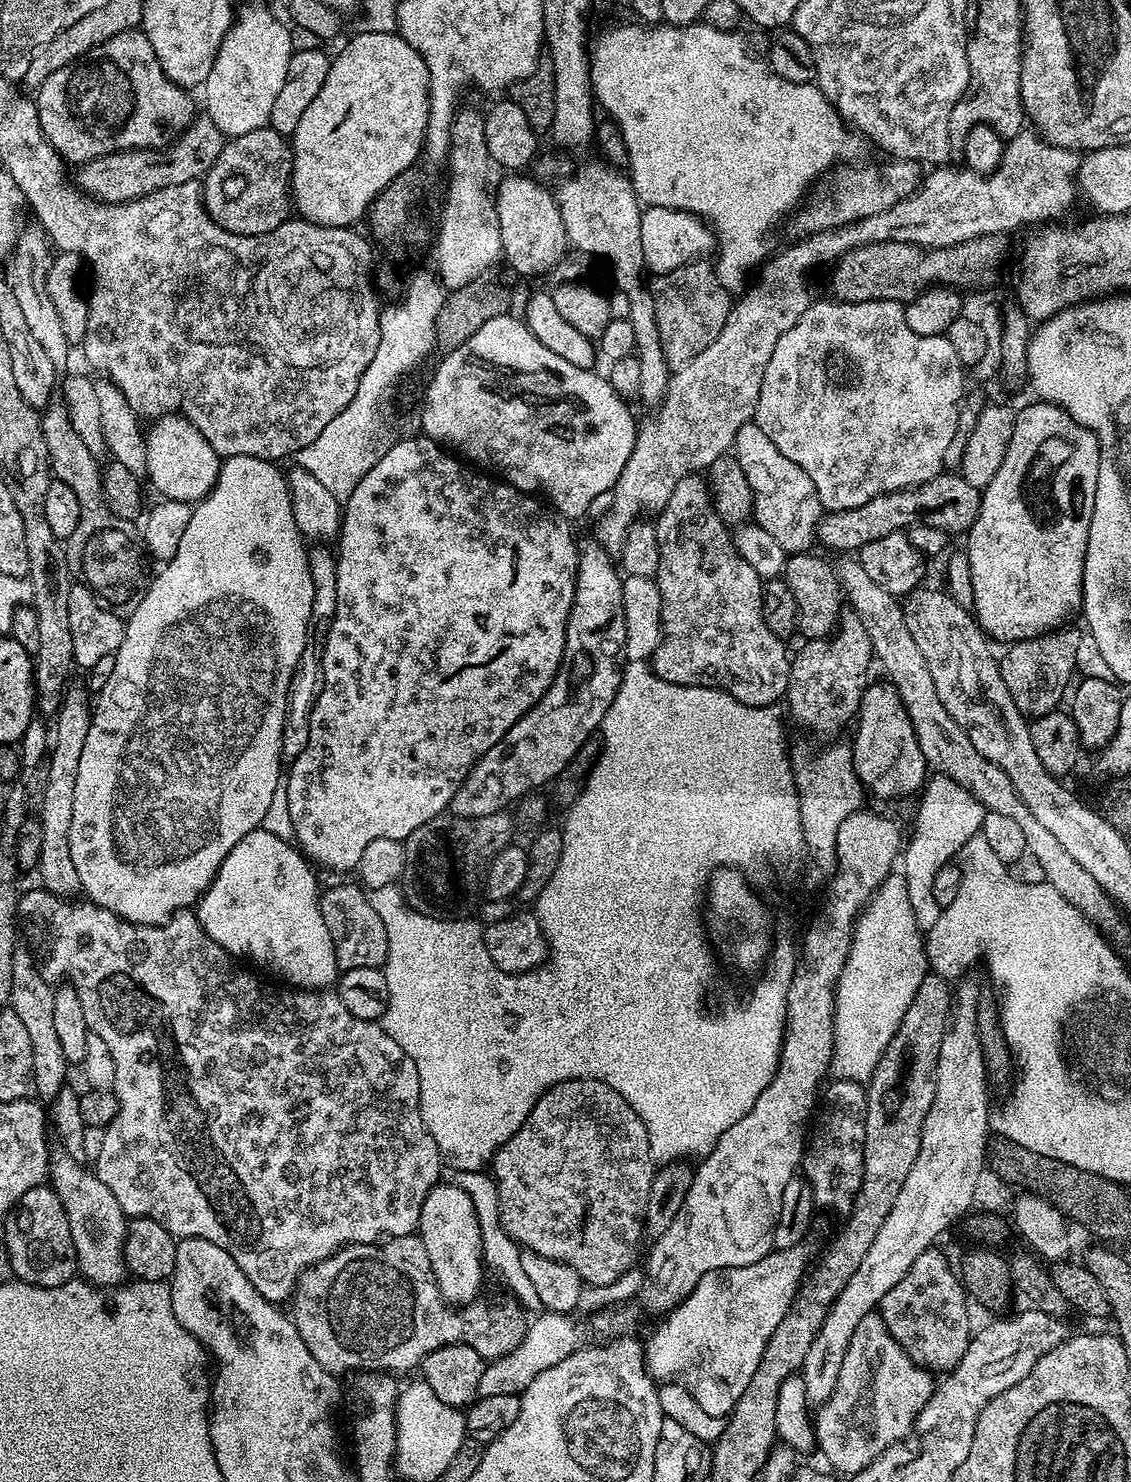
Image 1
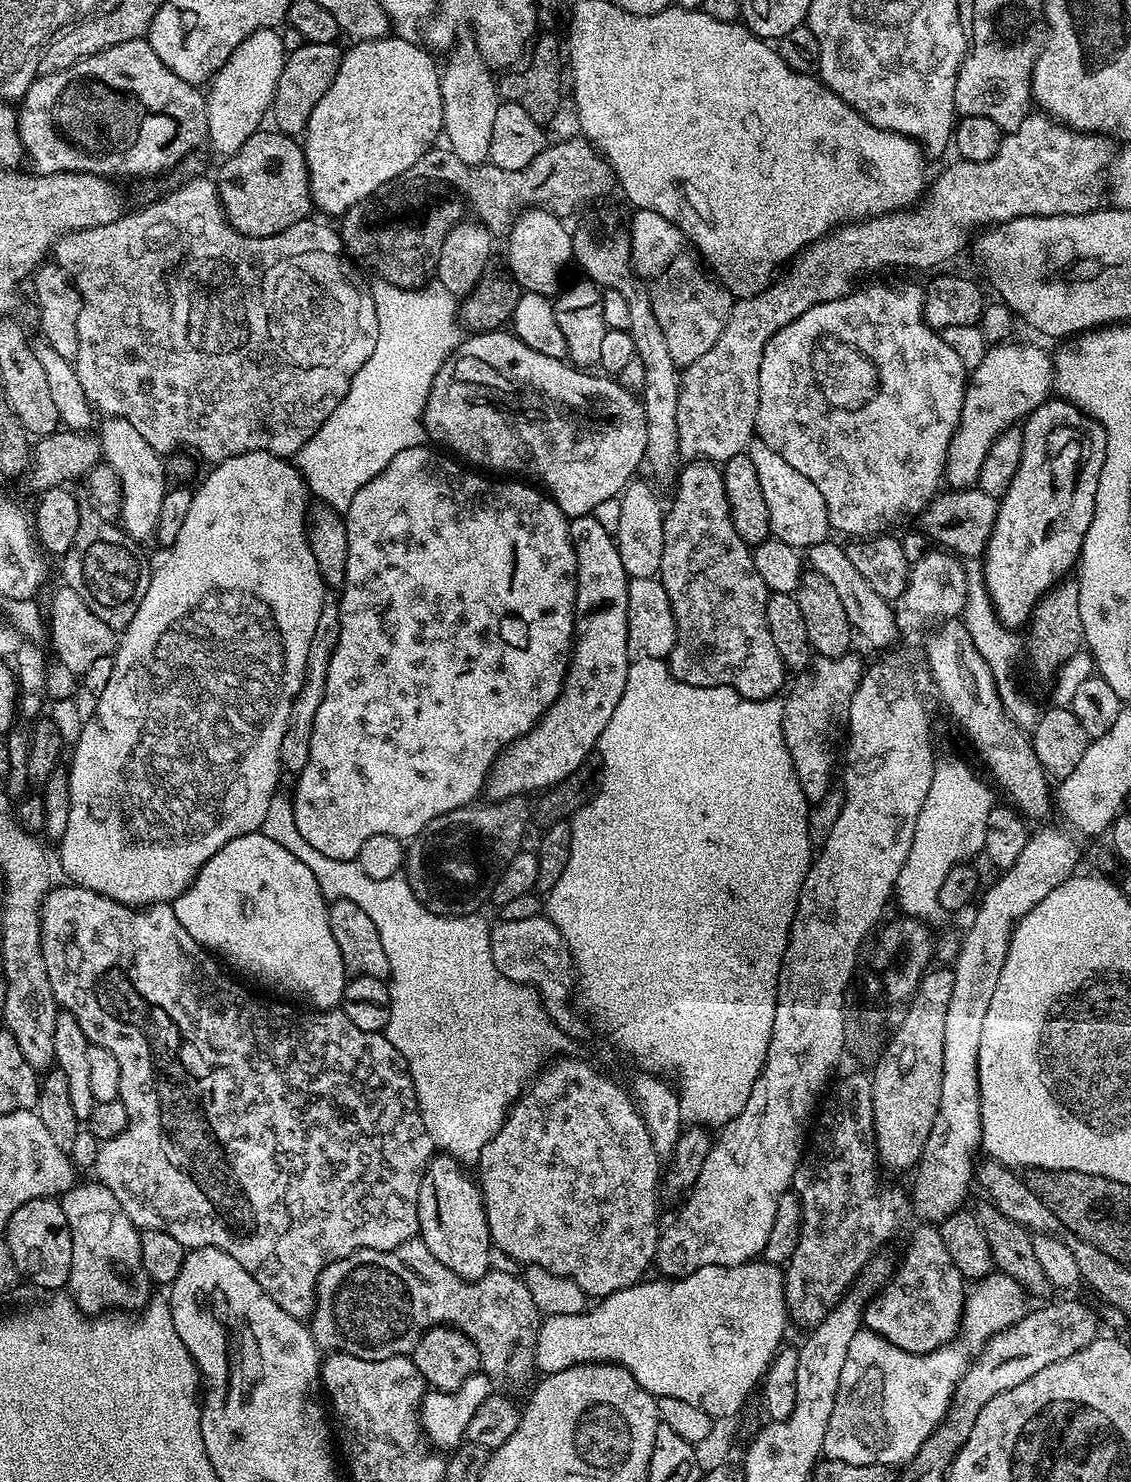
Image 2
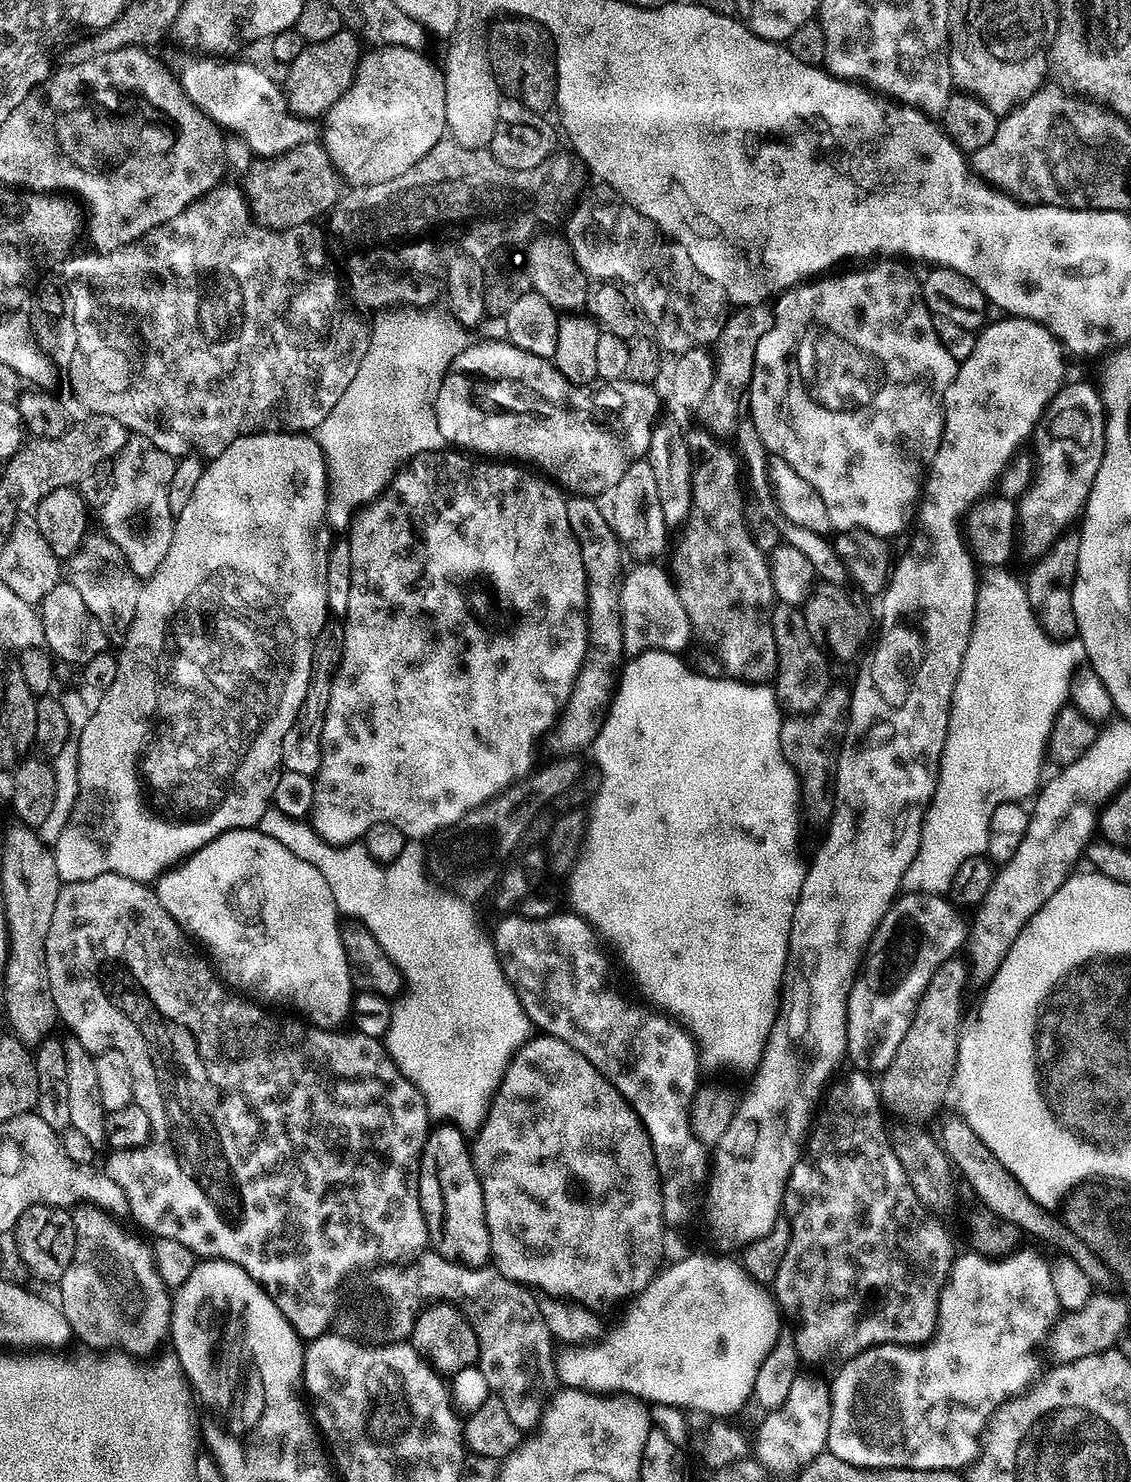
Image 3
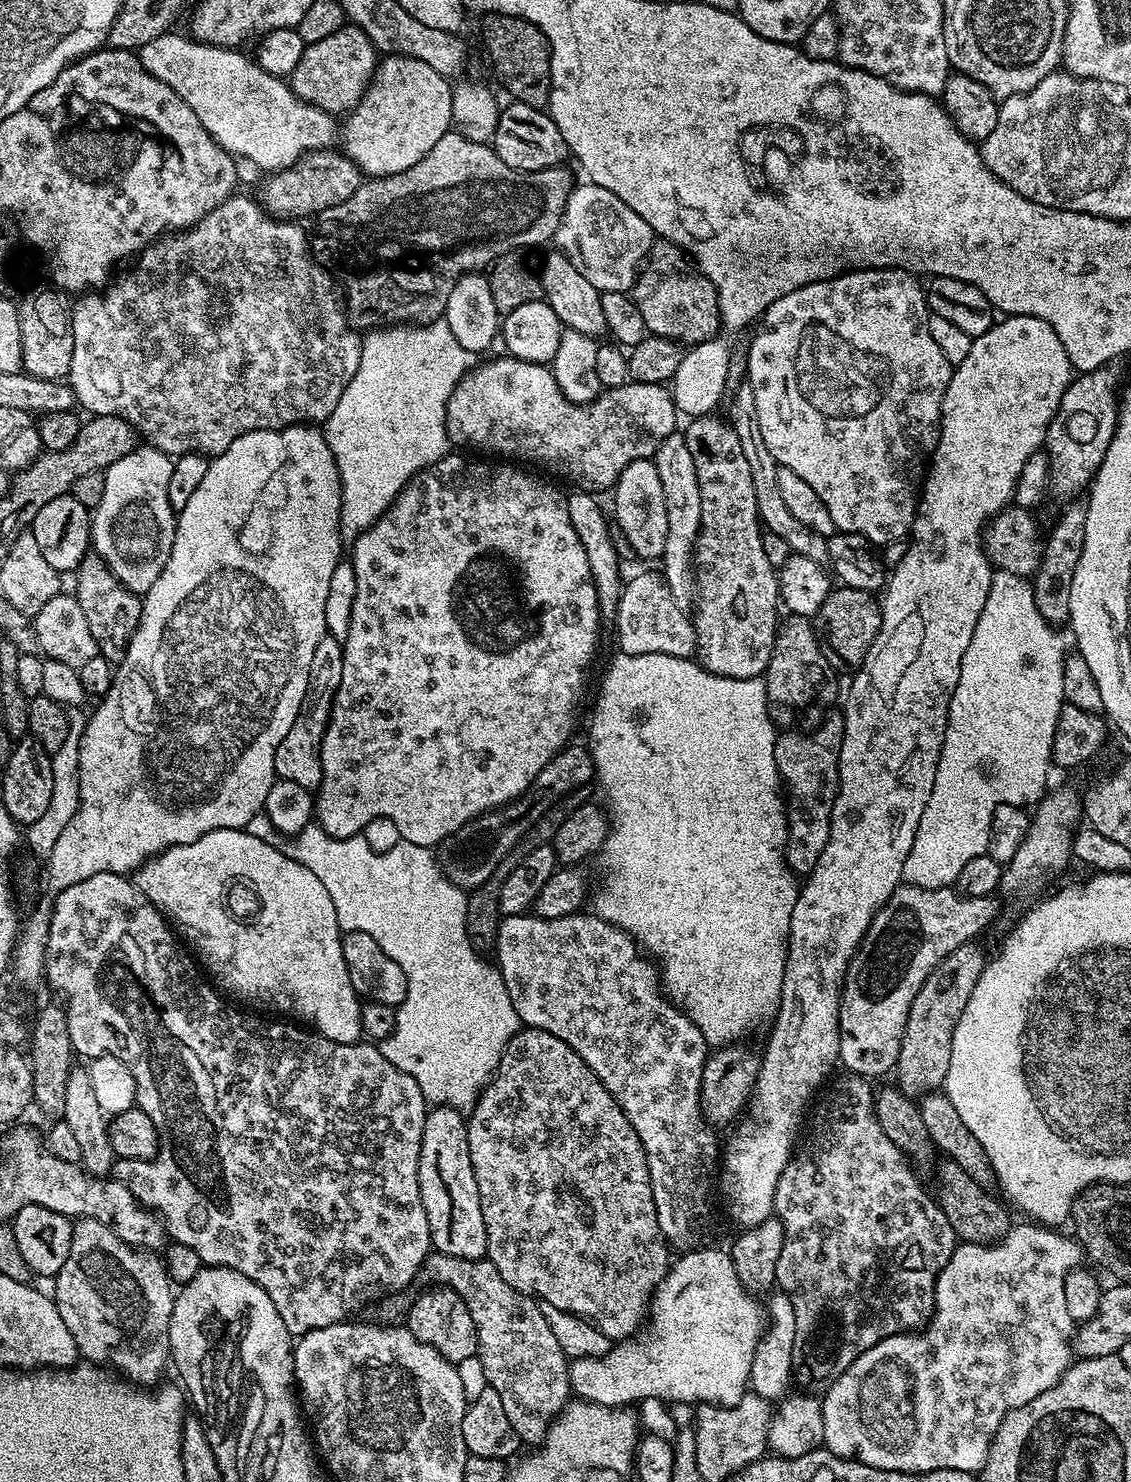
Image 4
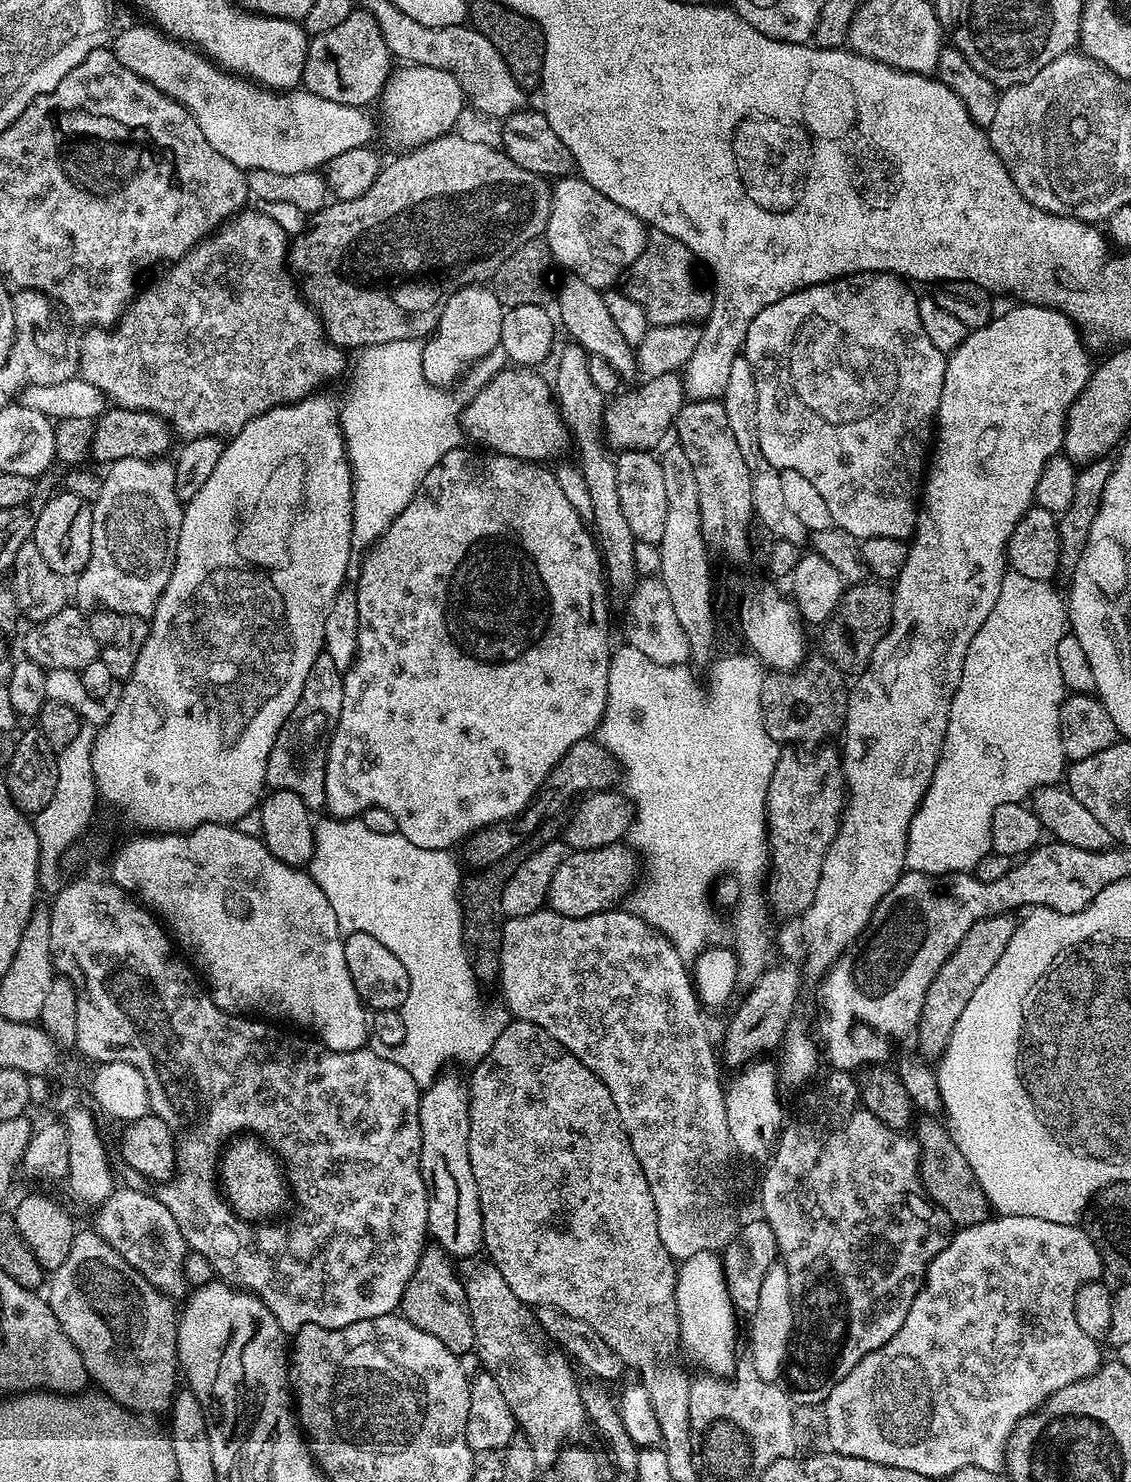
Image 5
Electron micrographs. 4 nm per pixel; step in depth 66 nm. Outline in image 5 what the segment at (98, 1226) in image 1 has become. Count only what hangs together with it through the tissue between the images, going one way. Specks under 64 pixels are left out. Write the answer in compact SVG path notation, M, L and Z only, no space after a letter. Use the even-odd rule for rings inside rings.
M88 1230L88 1232L77 1231L75 1235L73 1235L70 1254L66 1254L66 1262L62 1262L62 1266L58 1266L51 1273L50 1279L46 1284L46 1289L47 1288L46 1299L50 1310L54 1314L54 1318L58 1318L58 1326L62 1326L66 1338L70 1338L70 1342L74 1342L78 1354L82 1354L82 1362L86 1366L91 1383L95 1385L99 1391L111 1396L112 1399L121 1404L125 1410L133 1414L144 1414L140 1412L167 1413L169 1409L171 1409L172 1398L178 1391L178 1383L176 1384L176 1376L178 1380L178 1361L176 1359L178 1312L175 1307L172 1309L172 1305L174 1305L173 1301L159 1289L155 1288L145 1273L135 1269L134 1266L130 1266L129 1262L126 1262L126 1258L124 1258L114 1246L108 1245L95 1230Z

